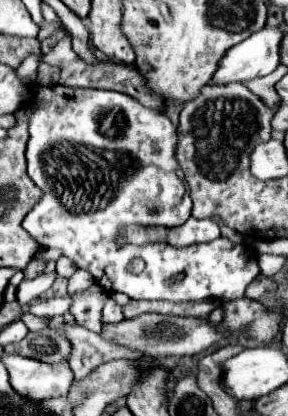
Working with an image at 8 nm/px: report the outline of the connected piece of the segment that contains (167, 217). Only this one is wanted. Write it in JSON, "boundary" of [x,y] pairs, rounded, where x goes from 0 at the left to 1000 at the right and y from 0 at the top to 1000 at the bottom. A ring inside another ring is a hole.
{"boundary":[[[108,204],[101,209],[101,243],[115,243],[128,252],[128,262],[115,267],[115,276],[101,281],[101,344],[94,344],[94,421],[115,430],[122,445],[142,450],[142,459],[156,464],[149,478],[87,517],[80,526],[80,550],[142,589],[142,594],[205,594],[219,603],[226,618],[253,623],[267,632],[267,642],[302,647],[323,656],[330,675],[365,695],[365,700],[413,700],[448,709],[455,719],[580,719],[580,724],[698,724],[698,719],[837,719],[851,714],[851,700],[865,690],[865,680],[899,661],[899,637],[892,637],[892,613],[872,594],[858,589],[809,589],[795,575],[760,570],[733,584],[705,584],[705,589],[656,589],[656,594],[587,594],[587,589],[503,589],[503,594],[462,594],[462,589],[434,589],[434,594],[406,594],[399,575],[420,546],[434,541],[559,541],[559,546],[615,546],[628,536],[642,536],[642,526],[663,517],[663,474],[649,459],[649,440],[628,421],[628,401],[608,382],[608,363],[615,363],[615,305],[594,296],[594,286],[524,257],[503,257],[490,248],[476,248],[476,238],[462,238],[455,228],[434,224],[406,224],[406,219],[351,219],[351,214],[267,214],[267,209],[226,209],[226,204]],[[490,618],[510,642],[497,651],[497,661],[462,661],[448,656],[441,637],[469,623]],[[622,656],[642,656],[642,666],[628,675],[608,675],[608,666]]]}

